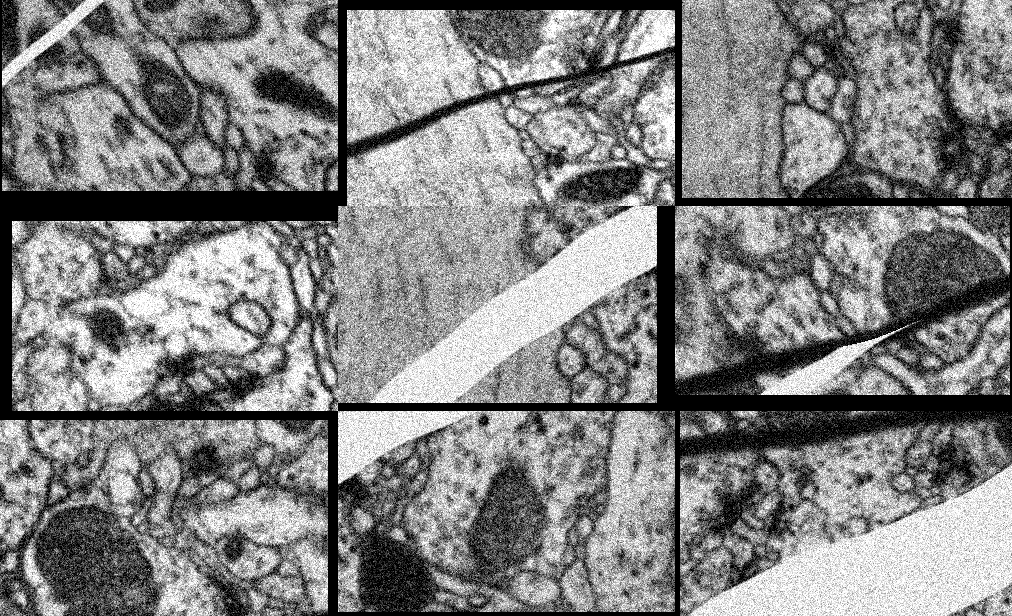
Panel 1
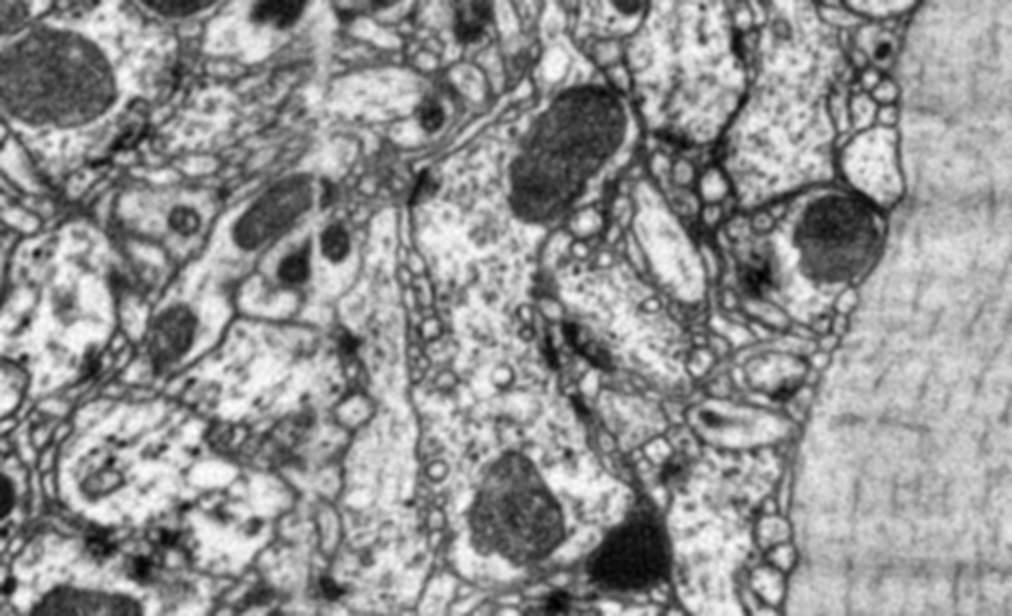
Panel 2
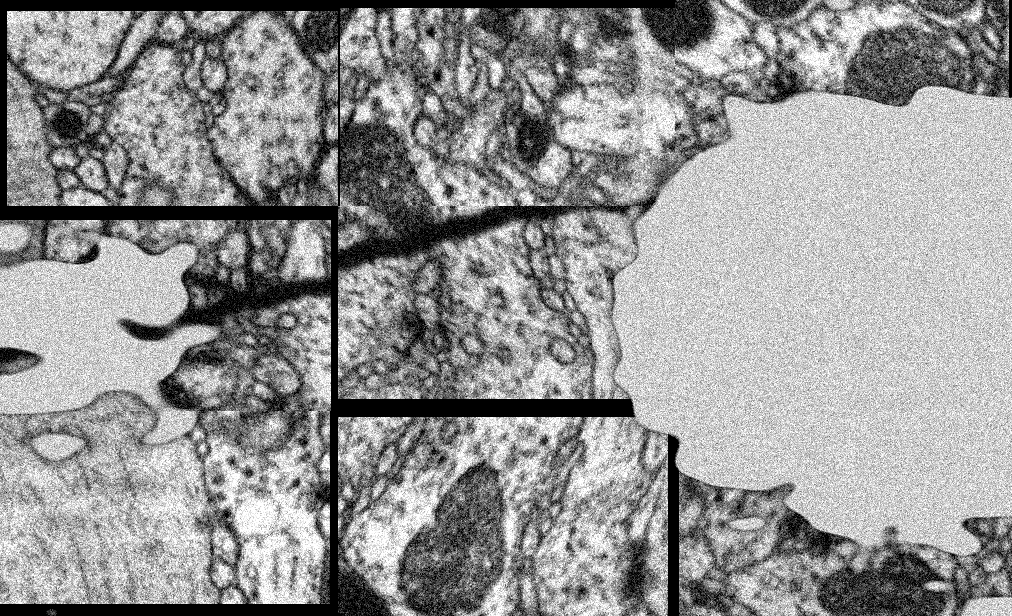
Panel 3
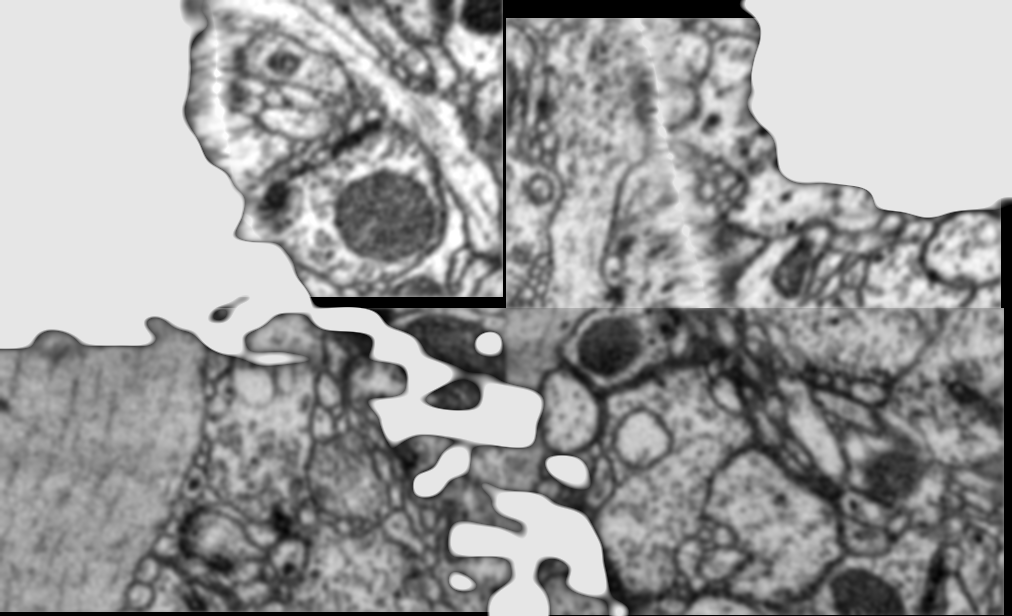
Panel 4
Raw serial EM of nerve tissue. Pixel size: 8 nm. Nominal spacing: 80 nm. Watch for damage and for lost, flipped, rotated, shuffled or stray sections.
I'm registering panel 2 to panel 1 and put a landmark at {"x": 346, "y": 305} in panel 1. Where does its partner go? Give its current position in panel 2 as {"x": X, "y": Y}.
{"x": 990, "y": 554}

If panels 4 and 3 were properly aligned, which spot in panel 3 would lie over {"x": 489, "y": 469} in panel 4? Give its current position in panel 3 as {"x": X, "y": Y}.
{"x": 512, "y": 439}

